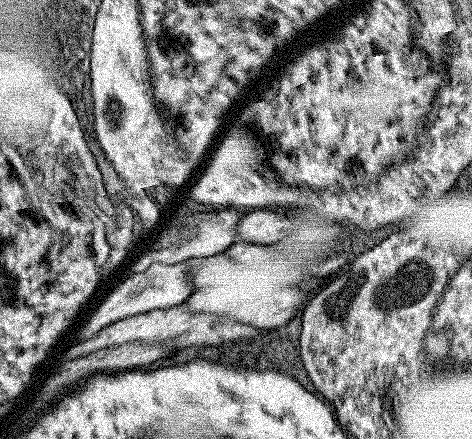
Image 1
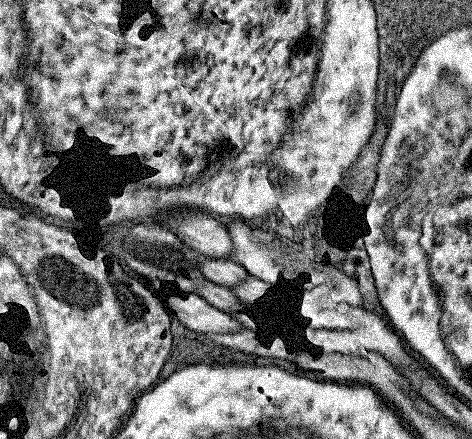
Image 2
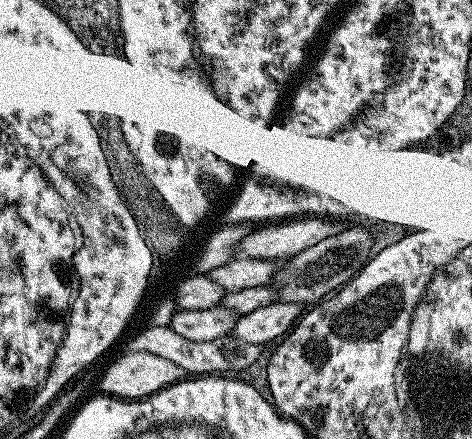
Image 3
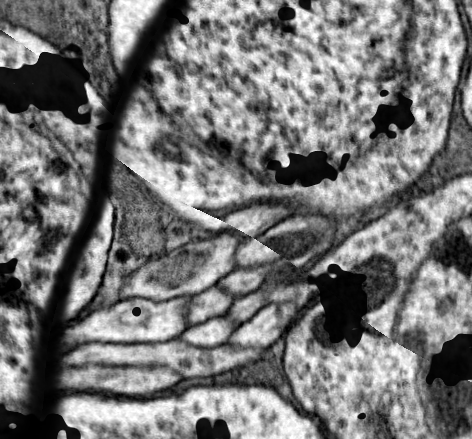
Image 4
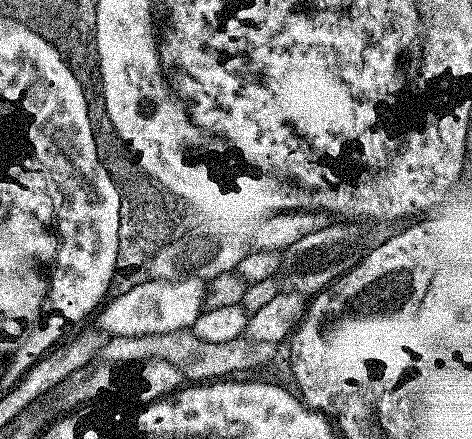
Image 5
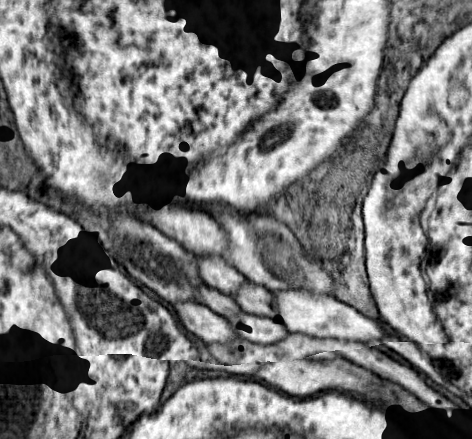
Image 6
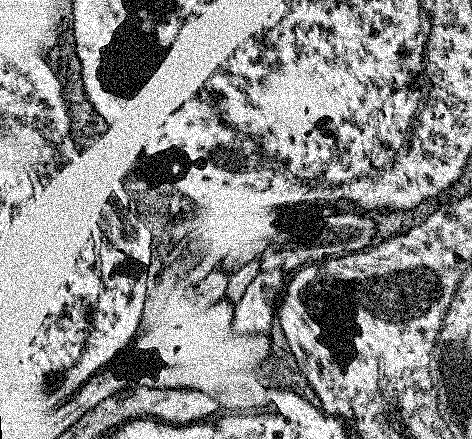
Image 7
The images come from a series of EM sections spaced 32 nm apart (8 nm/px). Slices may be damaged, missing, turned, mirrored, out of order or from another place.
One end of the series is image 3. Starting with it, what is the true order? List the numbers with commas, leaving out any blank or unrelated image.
3, 6, 5, 7, 4, 2, 1

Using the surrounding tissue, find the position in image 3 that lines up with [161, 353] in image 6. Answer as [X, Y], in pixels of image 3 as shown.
[308, 359]

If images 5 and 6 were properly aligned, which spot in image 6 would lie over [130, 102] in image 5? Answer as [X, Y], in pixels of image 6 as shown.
[344, 97]

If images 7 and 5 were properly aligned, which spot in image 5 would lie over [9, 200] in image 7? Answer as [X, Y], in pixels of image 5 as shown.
[26, 206]

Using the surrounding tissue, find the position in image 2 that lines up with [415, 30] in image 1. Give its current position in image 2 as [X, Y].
[17, 13]

